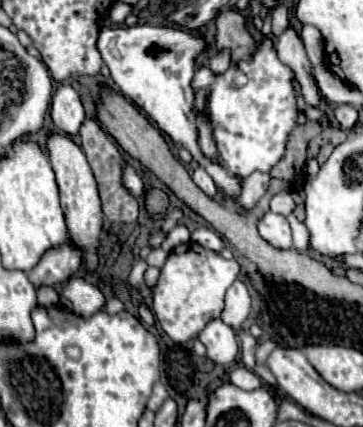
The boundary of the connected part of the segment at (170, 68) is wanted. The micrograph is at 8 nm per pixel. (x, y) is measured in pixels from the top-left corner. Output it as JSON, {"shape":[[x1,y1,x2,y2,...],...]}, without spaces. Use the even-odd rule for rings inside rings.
{"shape":[[135,25,135,27,103,27,99,33,99,53,105,65,111,69,111,77,121,93,135,101,161,131,165,131,177,145,191,151,193,159,207,169,229,199,239,193,239,177,229,175,219,163,211,163,203,157,197,143,197,117,195,117,195,93,191,89,191,79,195,71,195,57,205,51,205,35,201,31,187,31,181,27,155,27,155,25]]}

